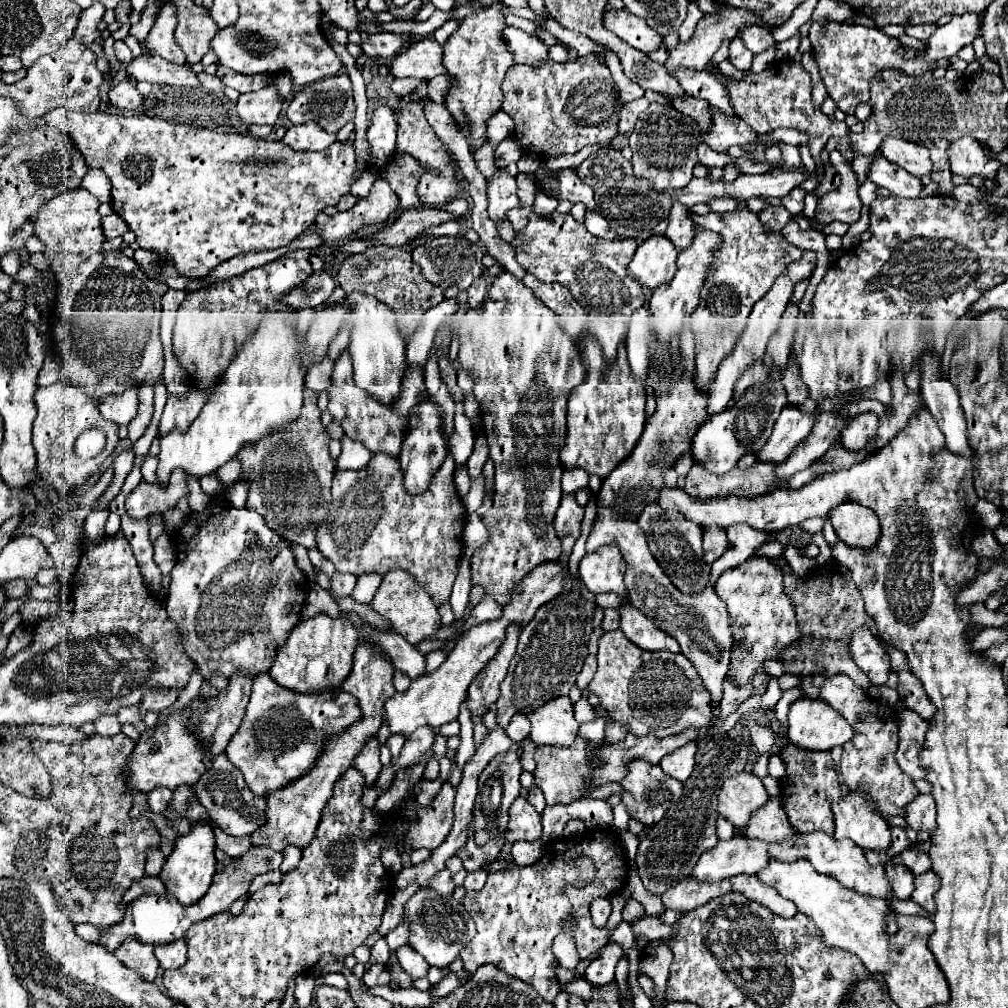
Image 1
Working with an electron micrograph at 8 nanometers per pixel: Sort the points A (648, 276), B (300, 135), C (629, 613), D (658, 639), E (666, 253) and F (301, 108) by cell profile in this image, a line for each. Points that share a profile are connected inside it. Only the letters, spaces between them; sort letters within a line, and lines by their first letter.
A E
B
C D
F

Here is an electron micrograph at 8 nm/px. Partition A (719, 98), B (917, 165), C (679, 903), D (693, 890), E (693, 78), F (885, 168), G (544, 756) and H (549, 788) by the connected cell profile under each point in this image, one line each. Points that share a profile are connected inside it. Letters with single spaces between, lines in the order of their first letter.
A E
B
C D
F
G H

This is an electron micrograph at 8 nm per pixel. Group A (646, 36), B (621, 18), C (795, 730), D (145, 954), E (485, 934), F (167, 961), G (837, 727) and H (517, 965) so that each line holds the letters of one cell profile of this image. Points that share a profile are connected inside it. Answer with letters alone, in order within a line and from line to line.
A B
C G
D
E H
F

